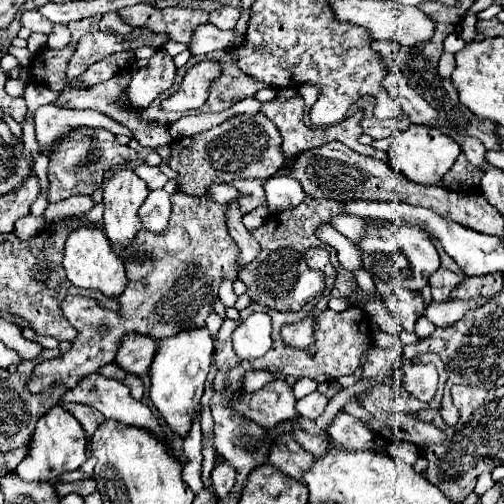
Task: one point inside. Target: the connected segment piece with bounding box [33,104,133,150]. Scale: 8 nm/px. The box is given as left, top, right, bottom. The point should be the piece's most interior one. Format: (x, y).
(51, 123)

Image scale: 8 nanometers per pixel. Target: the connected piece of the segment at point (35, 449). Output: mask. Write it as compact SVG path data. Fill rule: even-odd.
M53 406L45 416L39 418L33 440L29 444L29 454L23 458L23 462L17 466L17 476L27 482L49 482L57 484L59 476L77 470L85 460L89 458L87 450L87 440L85 440L85 430L79 426L73 414L69 414L61 406Z

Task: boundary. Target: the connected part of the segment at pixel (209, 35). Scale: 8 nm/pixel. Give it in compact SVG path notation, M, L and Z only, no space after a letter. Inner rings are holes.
M205 24L195 30L189 50L191 54L209 54L213 50L235 48L235 46L243 46L243 34L235 30L219 30L215 26Z

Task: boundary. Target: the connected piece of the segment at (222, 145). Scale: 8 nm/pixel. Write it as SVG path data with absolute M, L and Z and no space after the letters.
M261 112L237 114L207 132L177 138L171 144L169 156L169 168L177 172L177 188L189 196L203 196L207 186L231 182L235 178L271 178L283 162L281 134Z

